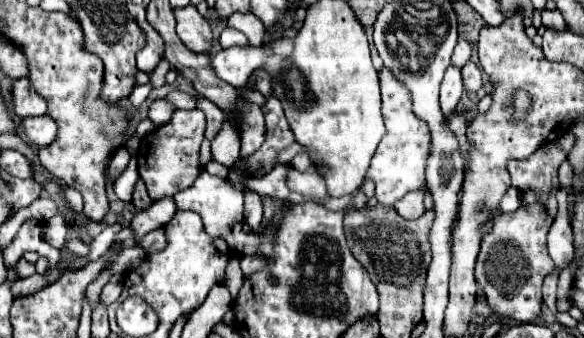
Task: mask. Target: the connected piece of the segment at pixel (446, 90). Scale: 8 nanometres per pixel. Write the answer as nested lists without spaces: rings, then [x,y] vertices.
[[[448,67],[446,75],[444,75],[444,81],[442,81],[442,89],[440,89],[440,105],[442,105],[442,113],[444,117],[452,117],[456,107],[458,107],[458,101],[462,97],[462,75],[460,75],[460,69],[456,67]]]

